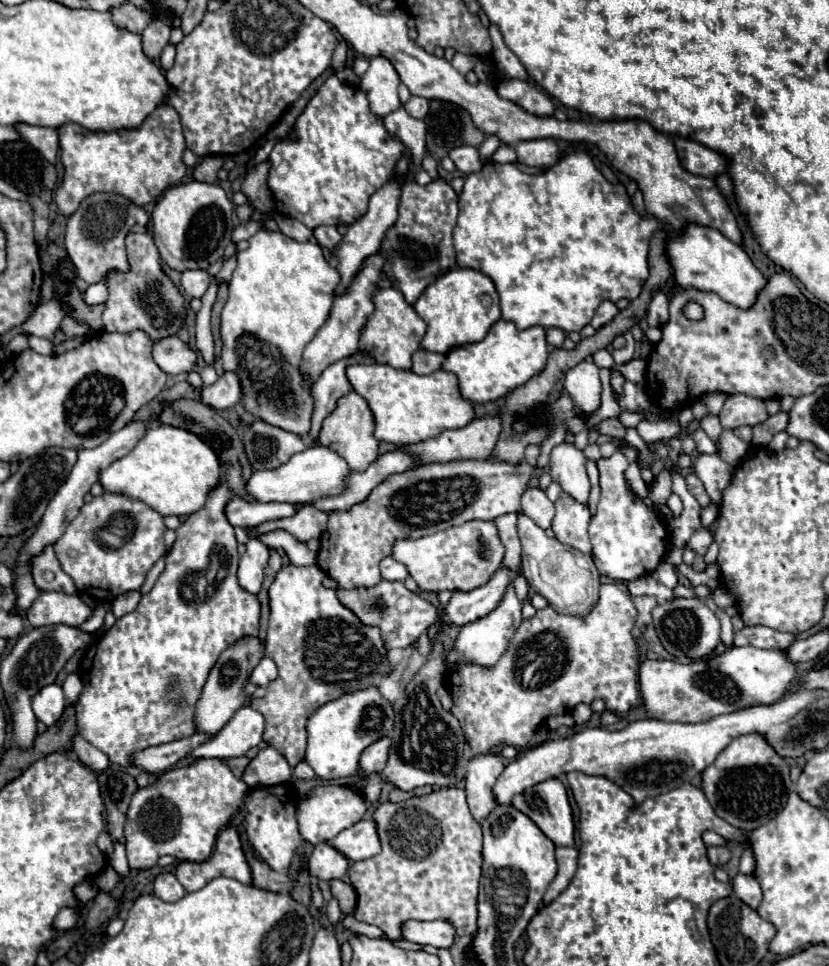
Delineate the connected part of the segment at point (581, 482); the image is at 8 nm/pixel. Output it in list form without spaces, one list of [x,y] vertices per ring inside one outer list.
[[[560,443],[552,449],[550,455],[550,475],[566,495],[576,499],[578,503],[588,503],[590,481],[586,475],[586,457],[574,445]]]

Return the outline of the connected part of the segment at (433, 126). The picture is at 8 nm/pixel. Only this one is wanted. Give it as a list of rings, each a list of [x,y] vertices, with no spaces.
[[[432,101],[432,113],[426,117],[426,125],[434,141],[446,149],[454,149],[458,145],[480,147],[486,139],[486,135],[476,129],[466,109],[446,101]]]

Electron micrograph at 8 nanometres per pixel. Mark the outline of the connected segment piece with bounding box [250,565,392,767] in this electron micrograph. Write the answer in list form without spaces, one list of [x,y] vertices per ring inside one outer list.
[[[284,565],[276,573],[268,589],[270,621],[268,621],[264,655],[278,665],[278,677],[266,687],[266,695],[262,699],[252,699],[250,705],[256,711],[260,711],[266,719],[264,741],[276,747],[292,767],[304,759],[306,737],[308,737],[306,721],[320,705],[326,705],[328,701],[334,701],[346,693],[378,687],[382,677],[386,677],[392,671],[392,665],[388,661],[388,649],[380,637],[380,629],[364,625],[356,617],[356,613],[352,613],[348,607],[340,603],[334,589],[324,589],[322,587],[324,577],[326,573],[318,565],[310,567]]]

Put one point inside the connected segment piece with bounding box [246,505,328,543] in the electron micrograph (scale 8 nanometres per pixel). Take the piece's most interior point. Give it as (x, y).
(309, 522)

